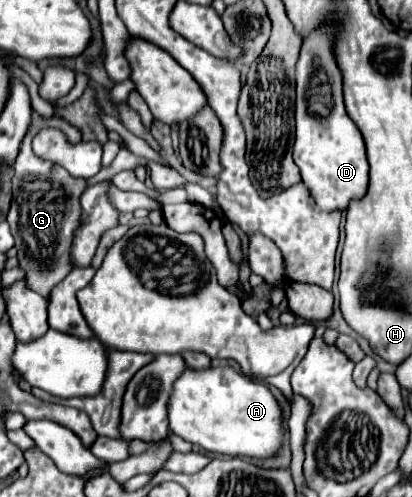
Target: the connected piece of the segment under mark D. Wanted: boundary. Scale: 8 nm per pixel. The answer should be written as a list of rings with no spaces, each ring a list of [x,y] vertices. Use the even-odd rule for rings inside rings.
[[[311,34],[311,38],[303,40],[297,62],[295,106],[297,138],[293,160],[299,166],[301,180],[321,212],[345,212],[351,200],[361,200],[367,194],[369,164],[363,138],[343,106],[341,74],[331,58],[331,44],[321,34]]]

